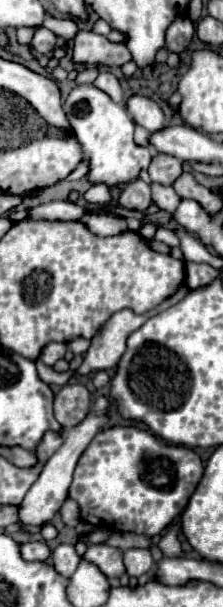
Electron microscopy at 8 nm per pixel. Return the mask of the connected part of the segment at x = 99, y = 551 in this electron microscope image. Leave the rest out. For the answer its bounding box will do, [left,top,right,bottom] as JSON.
[83,544,125,578]

